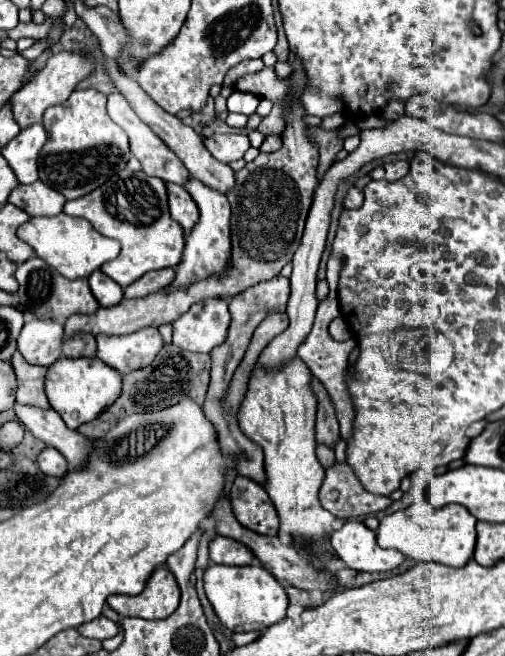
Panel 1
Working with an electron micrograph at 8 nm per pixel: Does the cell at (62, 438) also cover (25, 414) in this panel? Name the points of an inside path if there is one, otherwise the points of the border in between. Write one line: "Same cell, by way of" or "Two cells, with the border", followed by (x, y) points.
Same cell, by way of (54, 440)

